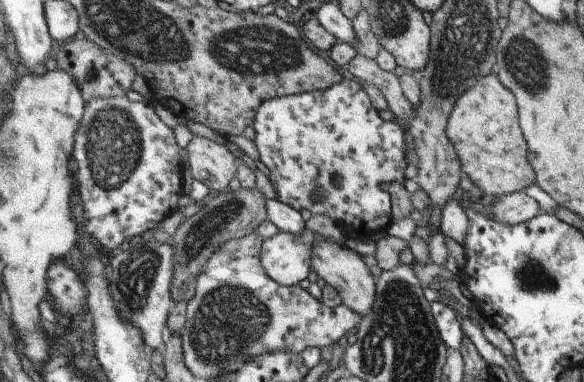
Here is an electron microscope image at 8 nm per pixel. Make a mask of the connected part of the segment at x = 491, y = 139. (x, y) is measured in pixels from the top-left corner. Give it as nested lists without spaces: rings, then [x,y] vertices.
[[[494,73],[478,79],[475,85],[456,102],[447,127],[447,134],[455,143],[463,175],[467,175],[470,181],[486,195],[494,195],[498,198],[501,195],[520,192],[534,181],[534,171],[526,161],[526,141],[520,133],[518,123],[520,123],[520,99],[514,101],[514,95],[500,85]]]

